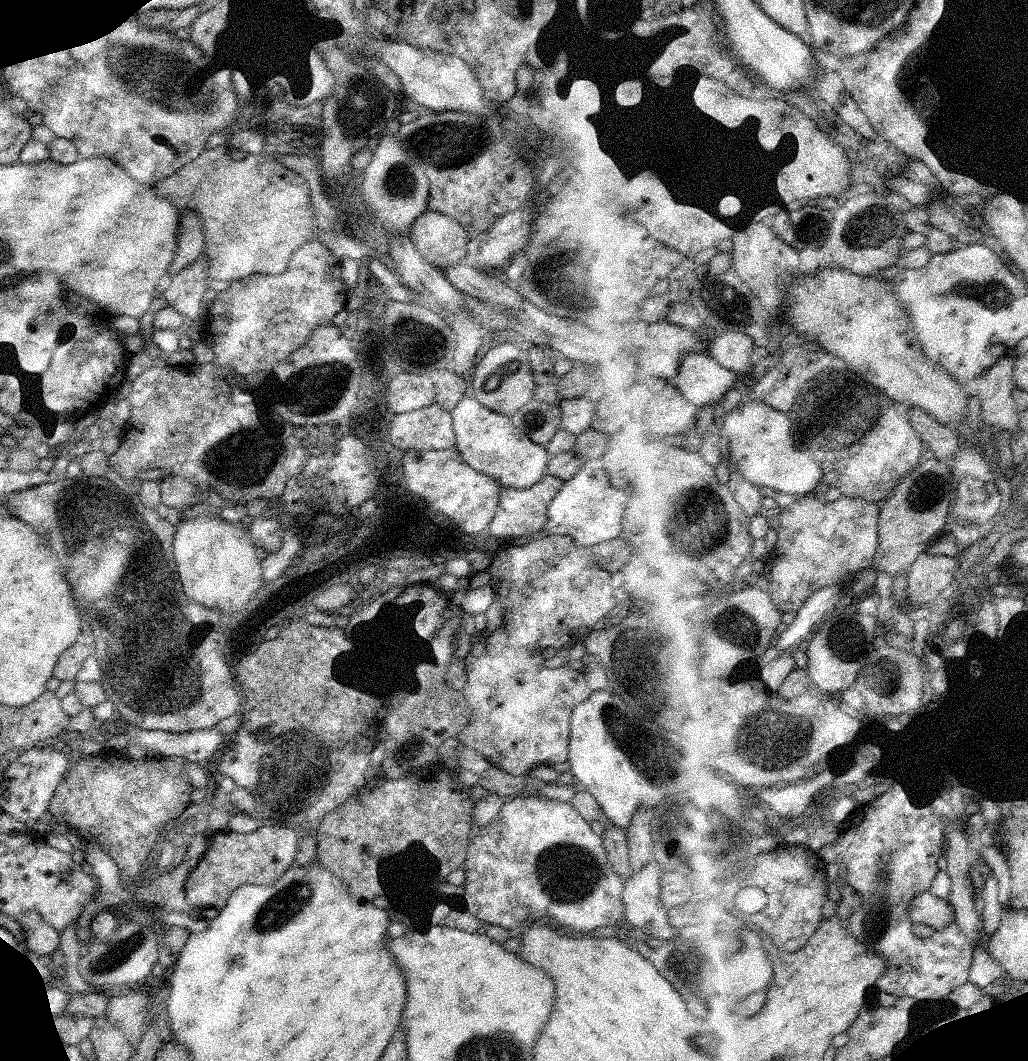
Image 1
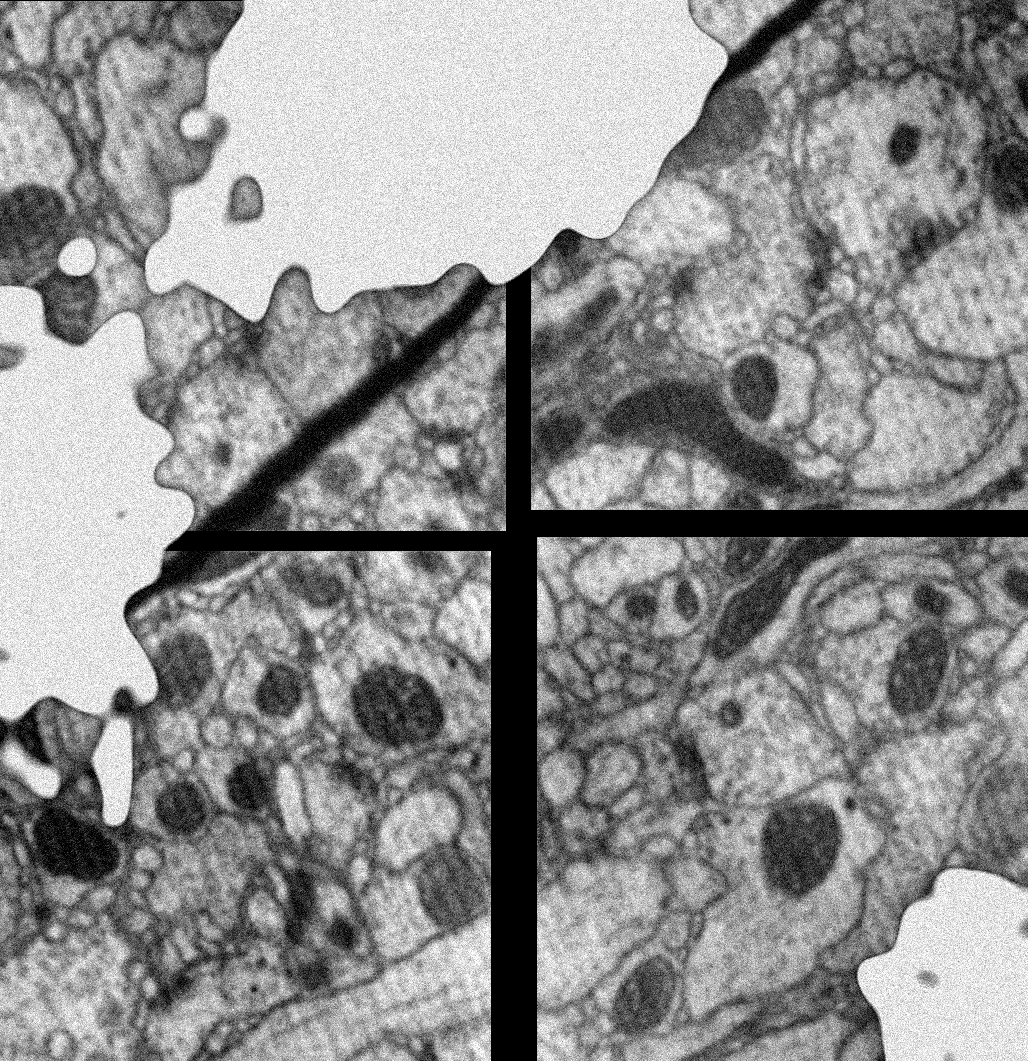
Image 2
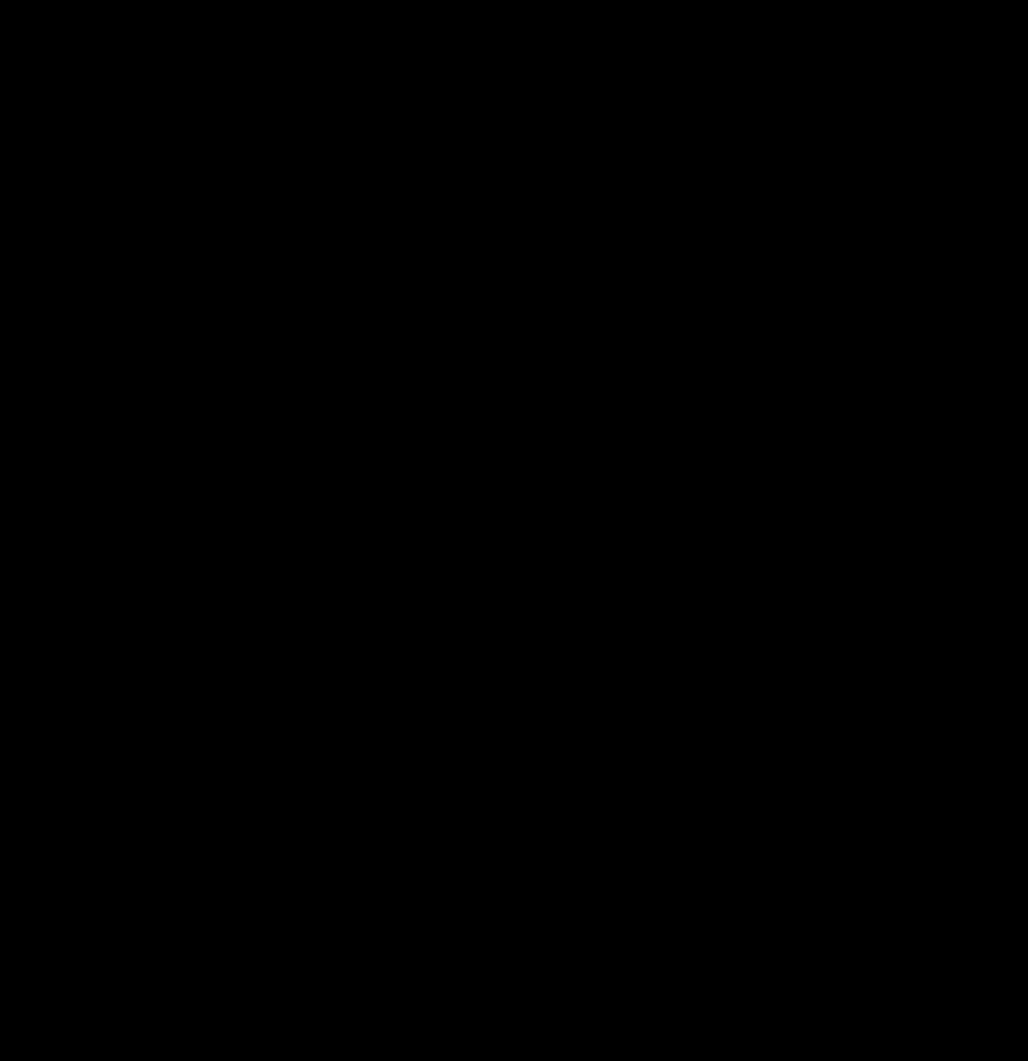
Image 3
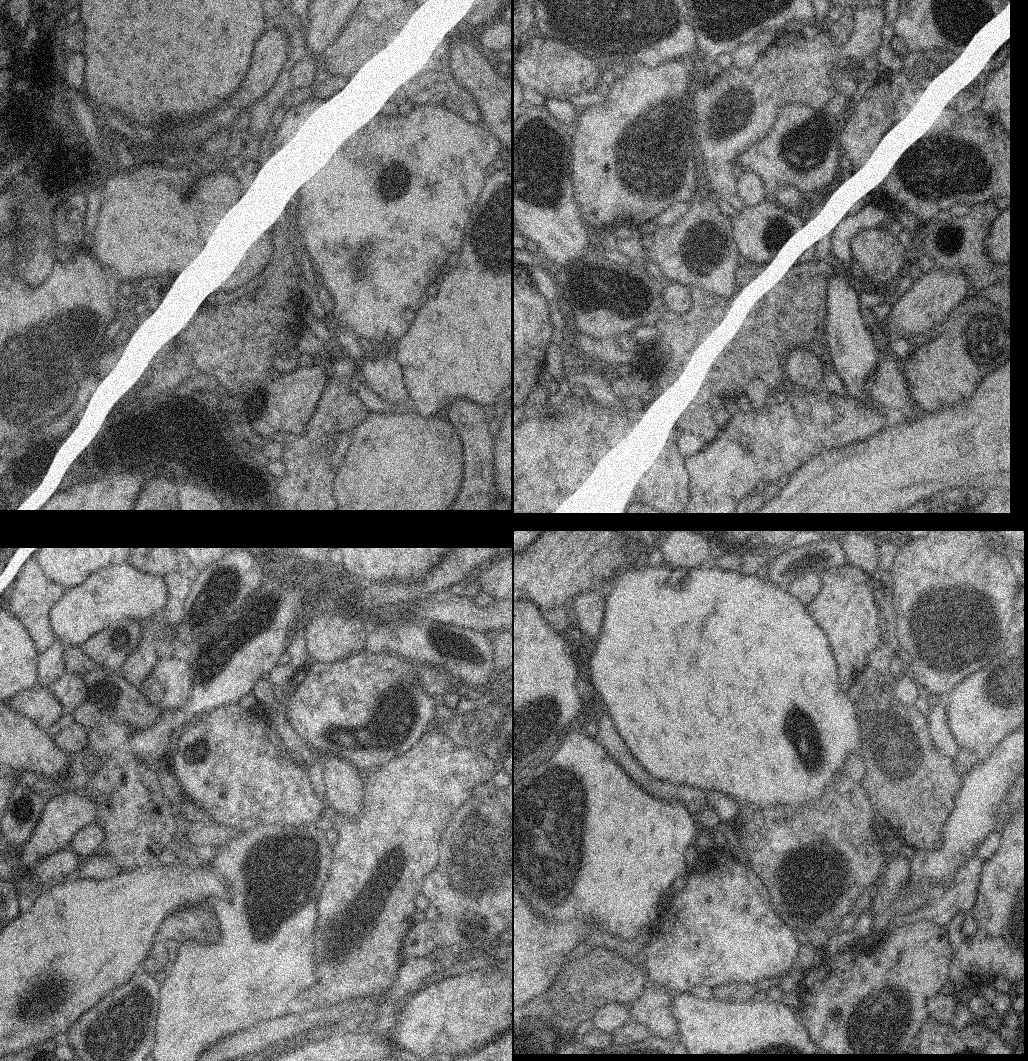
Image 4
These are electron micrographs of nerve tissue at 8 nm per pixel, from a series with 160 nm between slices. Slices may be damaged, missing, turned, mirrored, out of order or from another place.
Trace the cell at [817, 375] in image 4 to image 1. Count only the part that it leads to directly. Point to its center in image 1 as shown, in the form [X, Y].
[931, 574]

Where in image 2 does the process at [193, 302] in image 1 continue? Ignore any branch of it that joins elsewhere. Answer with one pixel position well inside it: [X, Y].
[893, 338]

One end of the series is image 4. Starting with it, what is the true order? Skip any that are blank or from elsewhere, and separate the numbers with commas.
4, 2, 1

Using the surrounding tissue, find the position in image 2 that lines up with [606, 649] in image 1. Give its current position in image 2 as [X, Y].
[327, 555]

